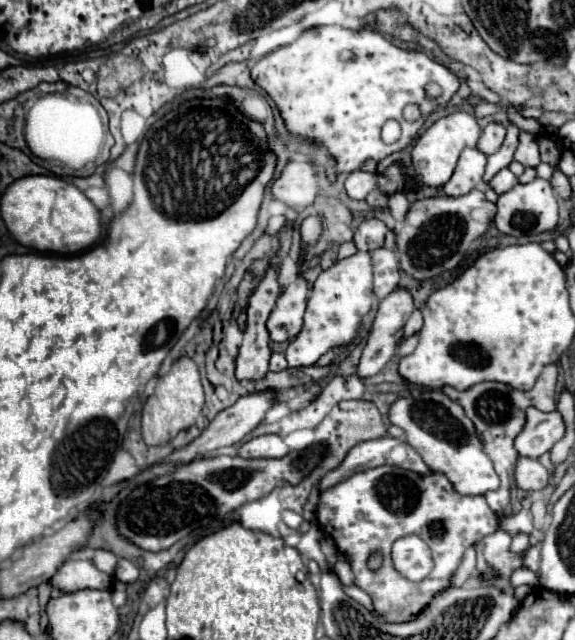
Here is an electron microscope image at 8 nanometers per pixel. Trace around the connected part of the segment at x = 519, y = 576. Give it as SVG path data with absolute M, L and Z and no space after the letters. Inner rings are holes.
M521 566L511 574L511 586L513 588L517 588L517 586L537 586L537 584L539 584L537 574L533 570L529 570L527 566Z

